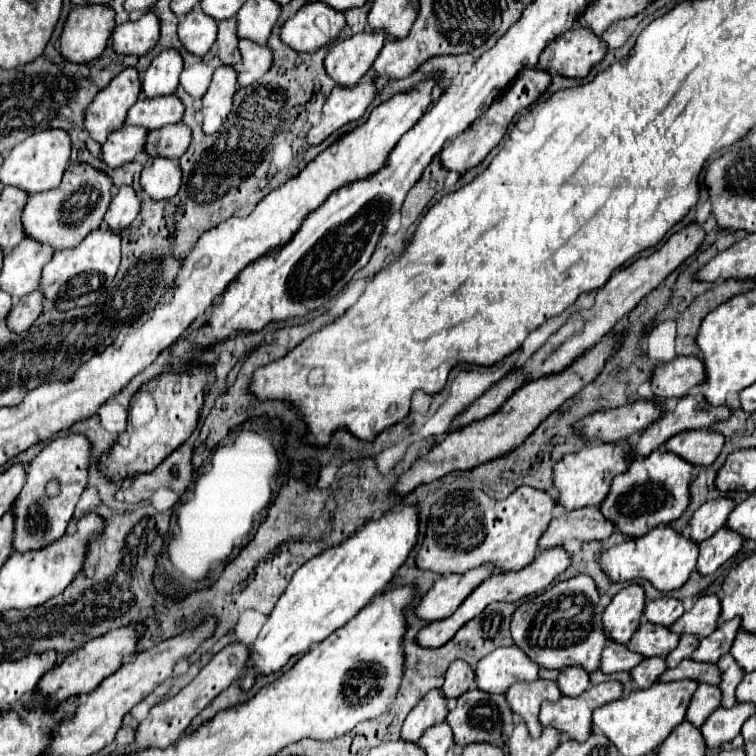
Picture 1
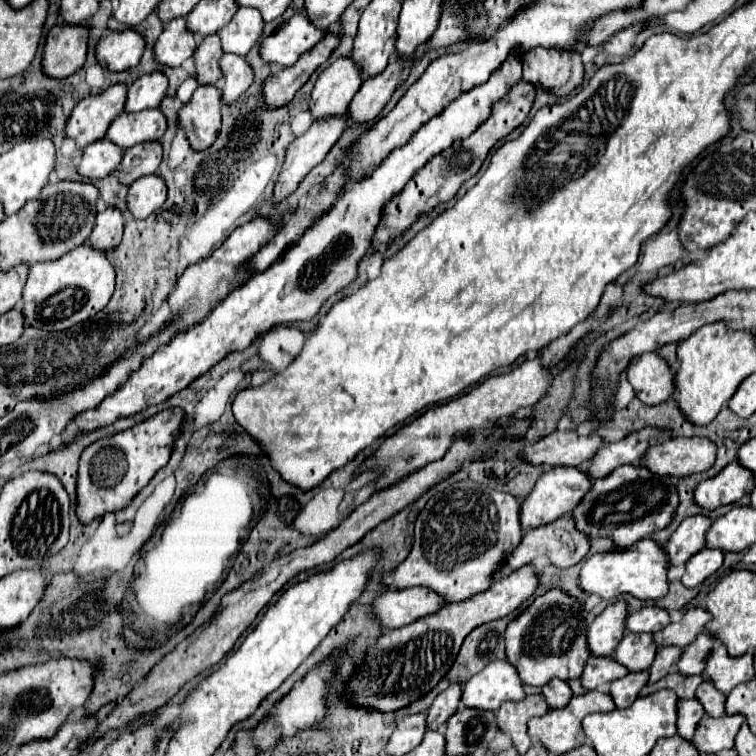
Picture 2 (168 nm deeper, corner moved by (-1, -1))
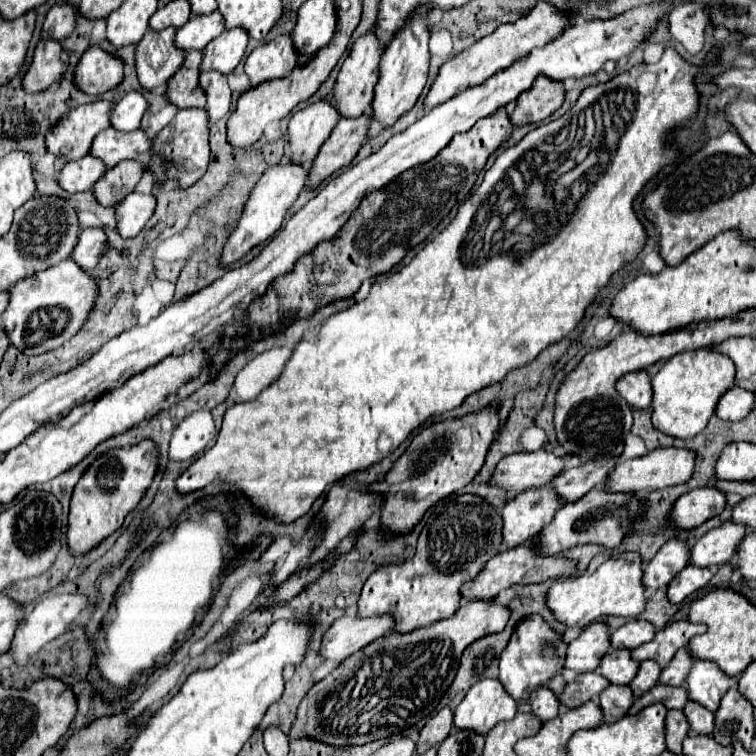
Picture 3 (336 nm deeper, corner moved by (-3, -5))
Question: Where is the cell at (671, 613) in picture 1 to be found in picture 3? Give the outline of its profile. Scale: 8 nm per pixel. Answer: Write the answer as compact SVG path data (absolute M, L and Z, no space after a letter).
M633 619L633 621L627 621L623 627L619 627L617 631L613 631L609 641L611 641L613 649L629 649L631 651L631 649L639 647L641 643L651 641L653 637L655 637L655 633L653 633L651 623Z

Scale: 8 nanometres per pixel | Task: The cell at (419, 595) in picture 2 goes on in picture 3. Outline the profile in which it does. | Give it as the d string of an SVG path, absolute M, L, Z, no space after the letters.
M343 615L323 633L319 655L325 661L343 661L355 651L363 649L371 641L391 631L393 619L389 615L359 619L355 615Z

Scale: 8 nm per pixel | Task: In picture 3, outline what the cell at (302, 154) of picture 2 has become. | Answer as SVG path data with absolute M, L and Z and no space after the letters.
M285 161L285 165L275 165L269 167L263 177L257 181L257 185L253 187L241 219L237 223L237 227L233 229L233 233L229 235L223 253L221 253L221 265L231 265L235 261L239 261L243 255L247 255L255 245L271 239L283 225L283 217L287 213L287 209L293 205L293 201L299 197L299 193L305 189L305 181L307 181L307 169Z

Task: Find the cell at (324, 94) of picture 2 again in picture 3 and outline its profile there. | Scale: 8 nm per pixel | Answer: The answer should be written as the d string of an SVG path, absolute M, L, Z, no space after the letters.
M329 99L307 105L305 109L297 111L291 117L287 129L289 159L293 163L307 167L319 153L321 143L333 131L337 121L339 121L339 111L335 111Z

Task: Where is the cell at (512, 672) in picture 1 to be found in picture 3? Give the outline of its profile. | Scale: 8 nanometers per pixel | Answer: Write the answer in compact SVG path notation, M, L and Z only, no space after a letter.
M483 679L467 691L465 699L453 711L453 725L461 731L487 735L497 723L513 719L517 703L503 689L499 679Z

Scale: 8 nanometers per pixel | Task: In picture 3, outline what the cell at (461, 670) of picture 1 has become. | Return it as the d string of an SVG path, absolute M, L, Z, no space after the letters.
M449 707L441 709L419 733L417 741L417 755L425 753L431 747L437 747L453 729L453 713Z

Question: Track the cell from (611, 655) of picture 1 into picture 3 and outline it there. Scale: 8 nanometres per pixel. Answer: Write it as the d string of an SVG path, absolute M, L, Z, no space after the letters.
M597 671L581 673L571 683L565 685L563 693L557 699L563 707L581 707L587 701L595 701L605 687L607 679L603 679Z

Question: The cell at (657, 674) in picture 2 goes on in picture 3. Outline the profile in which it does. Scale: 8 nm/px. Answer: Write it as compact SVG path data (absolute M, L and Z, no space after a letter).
M643 661L643 663L639 663L637 675L635 675L633 681L629 683L633 695L635 695L635 697L641 697L645 691L649 691L649 689L657 683L659 673L661 673L661 667L659 667L655 661Z

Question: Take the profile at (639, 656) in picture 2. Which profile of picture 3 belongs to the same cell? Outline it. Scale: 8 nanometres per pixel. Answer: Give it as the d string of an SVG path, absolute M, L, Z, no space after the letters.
M609 651L597 671L613 685L627 685L635 677L637 667L639 665L631 659L631 651Z

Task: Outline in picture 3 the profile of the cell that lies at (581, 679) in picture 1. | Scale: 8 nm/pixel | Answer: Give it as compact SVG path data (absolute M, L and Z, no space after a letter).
M541 687L535 693L531 693L531 711L533 711L533 715L539 717L541 723L545 723L545 721L551 721L559 715L561 705L559 705L557 695L553 691Z

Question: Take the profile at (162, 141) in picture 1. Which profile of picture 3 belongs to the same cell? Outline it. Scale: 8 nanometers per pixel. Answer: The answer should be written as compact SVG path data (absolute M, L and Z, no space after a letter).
M125 161L113 169L107 169L91 191L99 205L115 207L135 189L141 175L143 175L143 165L139 161Z

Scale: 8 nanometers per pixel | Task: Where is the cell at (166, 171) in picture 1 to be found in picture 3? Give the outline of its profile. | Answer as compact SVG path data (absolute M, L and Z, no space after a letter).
M133 191L127 195L117 207L115 207L115 219L117 219L117 231L123 239L135 237L145 223L151 219L155 209L155 197L143 195Z

